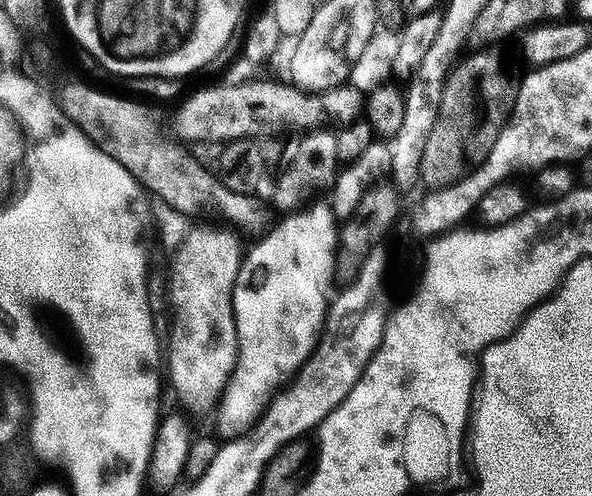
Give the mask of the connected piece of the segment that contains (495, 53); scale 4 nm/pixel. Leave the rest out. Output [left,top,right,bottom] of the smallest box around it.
[420,43,520,189]

